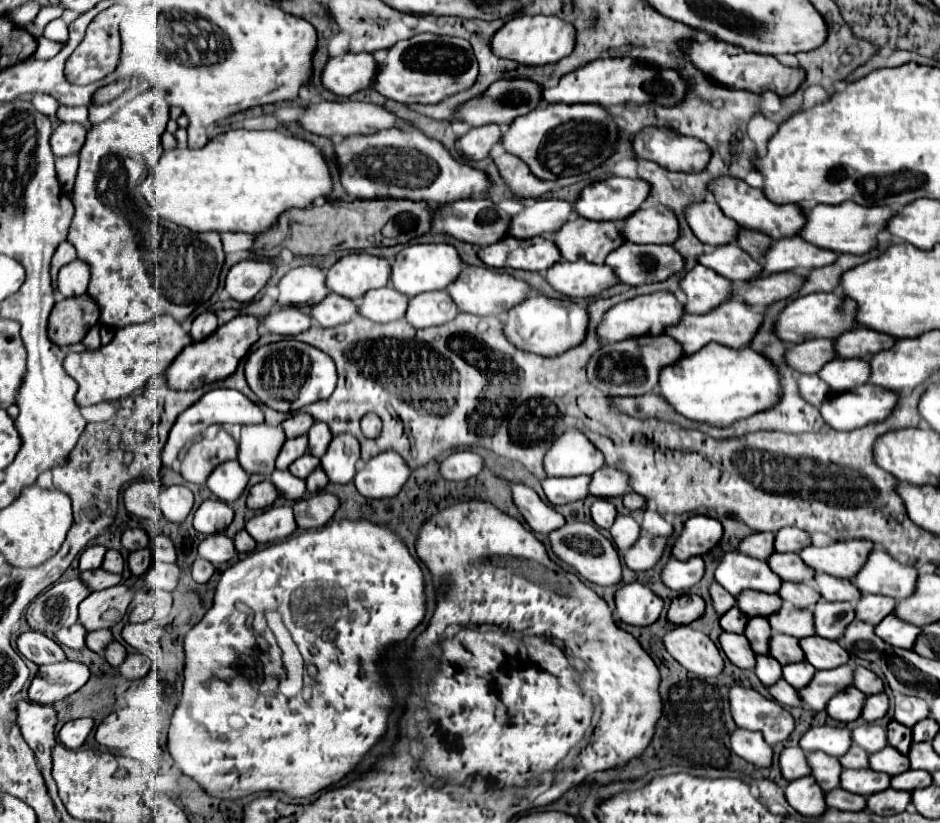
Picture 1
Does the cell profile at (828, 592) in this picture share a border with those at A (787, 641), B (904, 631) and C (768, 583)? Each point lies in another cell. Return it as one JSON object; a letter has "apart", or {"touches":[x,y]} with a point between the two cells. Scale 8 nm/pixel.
{"A":"apart","B":"apart","C":"apart"}

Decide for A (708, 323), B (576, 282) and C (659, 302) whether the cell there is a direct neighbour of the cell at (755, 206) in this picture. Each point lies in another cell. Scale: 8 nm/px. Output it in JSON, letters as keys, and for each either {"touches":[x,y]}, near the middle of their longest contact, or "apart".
{"A":"apart","B":"apart","C":"apart"}

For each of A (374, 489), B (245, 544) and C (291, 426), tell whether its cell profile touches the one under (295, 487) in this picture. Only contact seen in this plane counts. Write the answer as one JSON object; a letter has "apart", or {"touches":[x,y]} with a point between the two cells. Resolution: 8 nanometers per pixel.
{"A":"apart","B":"apart","C":"apart"}

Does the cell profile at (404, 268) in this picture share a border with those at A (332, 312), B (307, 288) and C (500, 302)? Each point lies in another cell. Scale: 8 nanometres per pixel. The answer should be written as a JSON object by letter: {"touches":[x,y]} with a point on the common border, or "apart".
{"A":"apart","B":"apart","C":{"touches":[455,278]}}

